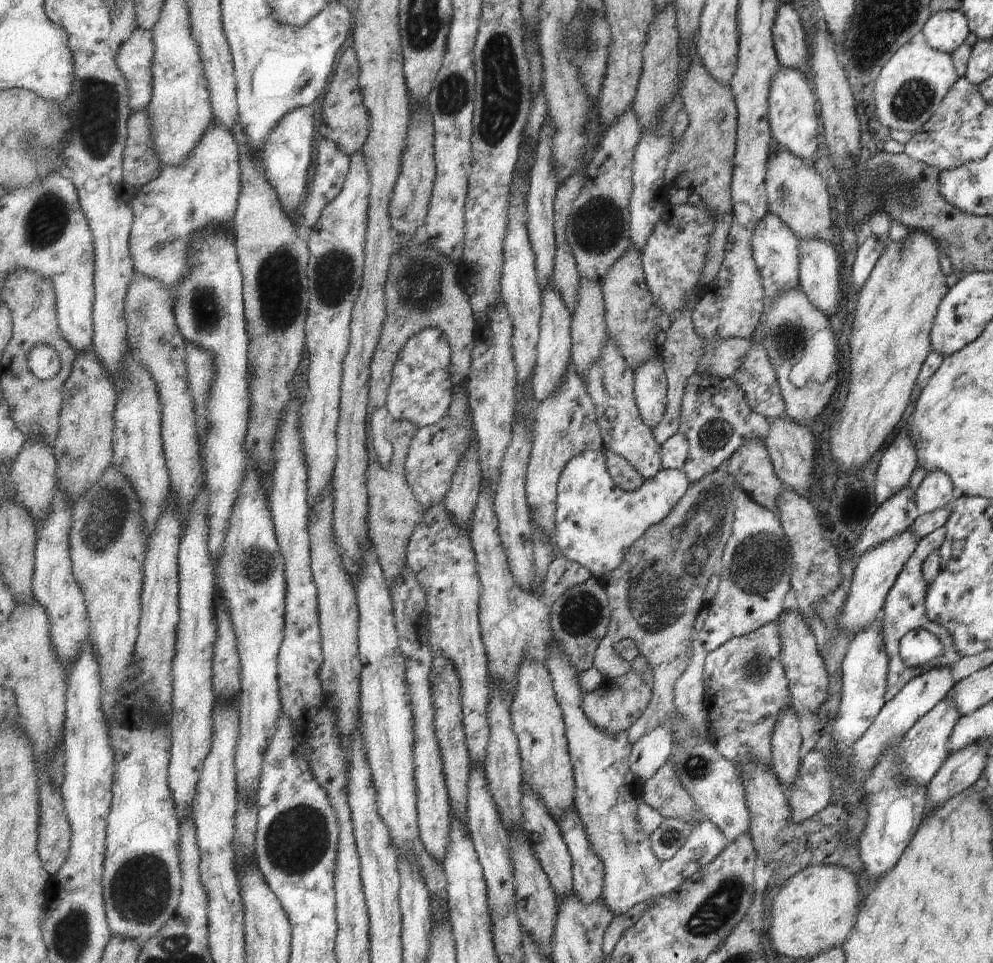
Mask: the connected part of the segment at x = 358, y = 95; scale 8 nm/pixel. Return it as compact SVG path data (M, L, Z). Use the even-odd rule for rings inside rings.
M349 46L343 52L339 61L333 80L330 83L329 92L324 98L323 110L320 116L320 134L323 138L336 143L343 153L351 156L365 148L370 138L371 116L360 84L362 67L357 52Z

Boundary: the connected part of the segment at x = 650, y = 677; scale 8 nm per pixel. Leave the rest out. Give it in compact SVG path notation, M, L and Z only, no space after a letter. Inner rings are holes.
M651 666L645 674L639 674L635 670L630 673L606 678L604 684L595 692L584 694L583 711L597 727L610 734L619 735L625 730L629 731L639 718L643 717L650 701L654 698L654 671Z

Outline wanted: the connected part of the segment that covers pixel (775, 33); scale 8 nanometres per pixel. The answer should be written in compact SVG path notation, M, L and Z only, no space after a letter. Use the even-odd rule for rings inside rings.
M779 4L770 34L779 65L802 70L807 54L807 28L789 4Z

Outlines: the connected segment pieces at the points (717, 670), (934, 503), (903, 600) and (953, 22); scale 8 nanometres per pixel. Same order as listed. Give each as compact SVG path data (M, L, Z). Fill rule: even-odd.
M768 623L750 634L732 637L705 659L702 670L702 684L705 688L705 701L708 704L708 732L713 736L712 743L722 758L739 765L743 762L760 761L770 763L770 737L779 712L789 705L787 682L779 661L780 645L776 624Z
M942 471L925 473L923 481L913 494L918 515L946 508L956 497L952 483Z
M940 527L937 528L933 533L930 533L926 538L923 538L918 542L915 550L909 556L909 559L903 564L901 571L897 574L891 589L887 592L884 606L882 607L882 617L878 622L879 635L882 641L882 650L884 651L885 657L887 658L887 675L886 675L886 686L883 694L884 701L889 701L895 697L895 694L905 686L905 684L928 672L929 670L940 668L940 667L951 667L957 660L959 660L959 654L953 647L953 638L949 635L949 632L930 622L925 615L924 601L928 590L928 584L923 580L921 573L921 564L923 560L933 551L938 550L944 542L945 530ZM911 630L922 630L931 632L943 646L943 653L937 656L933 661L927 662L924 666L916 668L904 668L901 660L898 656L898 643L899 640Z
M958 10L938 11L929 17L920 34L928 48L951 55L965 42L969 30Z

